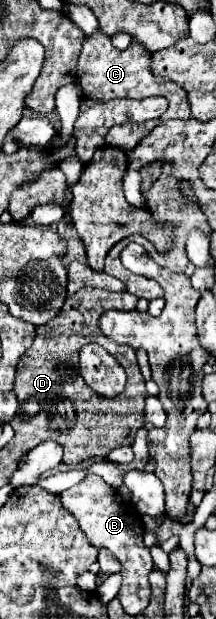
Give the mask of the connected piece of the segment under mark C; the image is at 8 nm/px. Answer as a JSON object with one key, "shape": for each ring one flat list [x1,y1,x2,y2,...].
{"shape":[[98,29,94,35,84,39,84,47,78,57,78,67,76,67,78,69,76,79,82,87,84,97,90,97,96,101,110,101,116,97,142,99,142,97,150,97,150,95,162,95,170,103,168,111,164,113,164,121,166,119,190,119,188,93,178,83,164,83,164,79,156,79,150,73,148,61,150,61,150,51,142,43,132,41,128,45,128,49,118,51,112,45,112,41,108,39,108,35]]}

